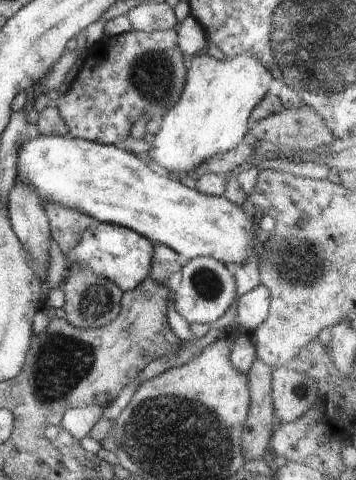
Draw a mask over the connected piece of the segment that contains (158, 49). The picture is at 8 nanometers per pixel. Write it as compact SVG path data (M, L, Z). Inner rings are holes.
M134 28L121 36L103 36L88 48L82 66L68 91L60 94L53 104L57 106L61 118L67 125L69 136L120 147L130 136L133 123L143 114L149 114L158 122L169 108L173 108L179 102L185 86L188 60L179 48L177 29L151 32ZM99 68L103 68L103 78L99 78Z

